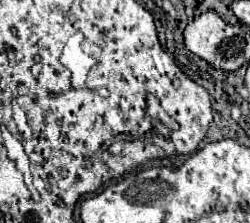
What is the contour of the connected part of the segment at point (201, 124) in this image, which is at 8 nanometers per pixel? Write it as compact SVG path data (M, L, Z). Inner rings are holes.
M168 61L168 83L174 83L178 79L178 85L170 85L170 101L164 101L164 109L176 119L178 127L176 131L170 133L170 139L176 145L176 151L186 155L186 153L194 153L198 143L204 139L210 123L212 123L212 107L210 107L210 95L204 87L196 85L192 79L188 79L174 61Z

